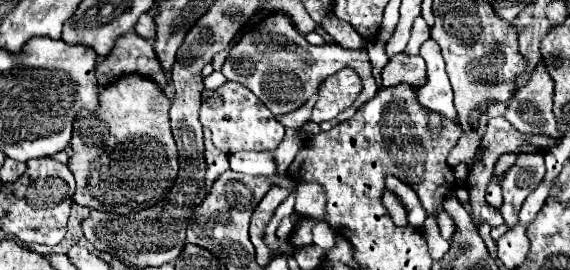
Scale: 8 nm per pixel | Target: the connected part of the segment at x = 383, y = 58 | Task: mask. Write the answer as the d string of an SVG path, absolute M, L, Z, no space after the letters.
M381 40L369 41L366 44L369 59L373 67L373 75L376 79L378 88L382 88L380 73L382 68L388 62L388 56L385 53L385 43Z

